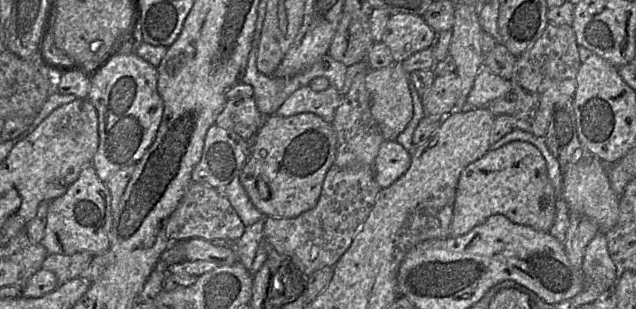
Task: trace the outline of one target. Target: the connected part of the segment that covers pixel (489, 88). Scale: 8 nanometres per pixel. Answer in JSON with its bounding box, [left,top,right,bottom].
[466,68,512,109]

